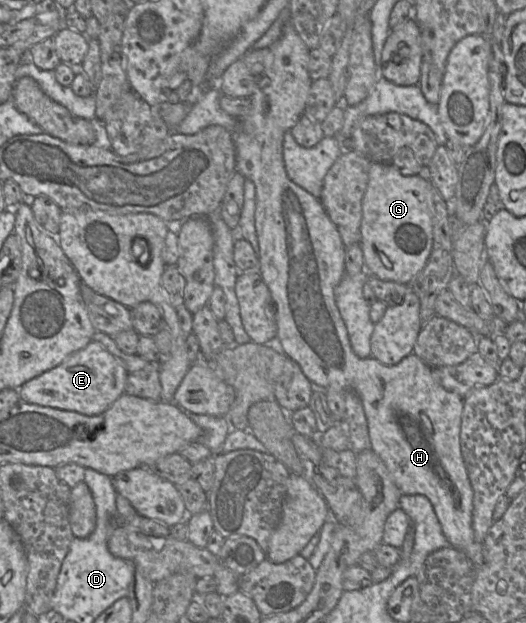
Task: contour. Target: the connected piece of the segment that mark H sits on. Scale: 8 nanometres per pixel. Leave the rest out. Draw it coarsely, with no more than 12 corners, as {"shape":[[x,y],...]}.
{"shape":[[291,22],[233,135],[275,345],[361,399],[371,449],[474,566],[464,399],[414,353],[358,357],[341,236],[288,177],[309,48]]}

